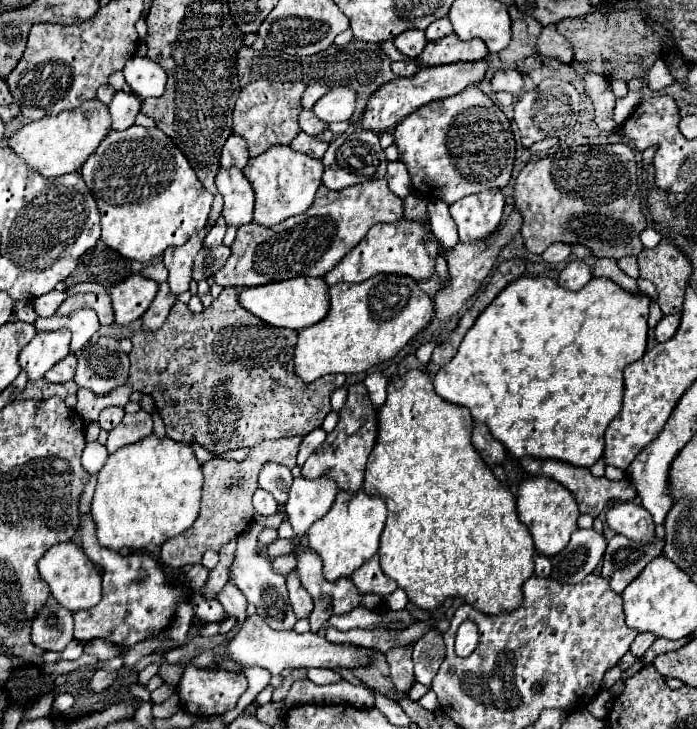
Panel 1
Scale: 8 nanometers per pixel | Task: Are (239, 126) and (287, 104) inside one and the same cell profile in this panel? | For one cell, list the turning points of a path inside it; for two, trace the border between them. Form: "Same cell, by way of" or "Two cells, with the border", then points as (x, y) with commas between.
Same cell, by way of (266, 118), (276, 112)

